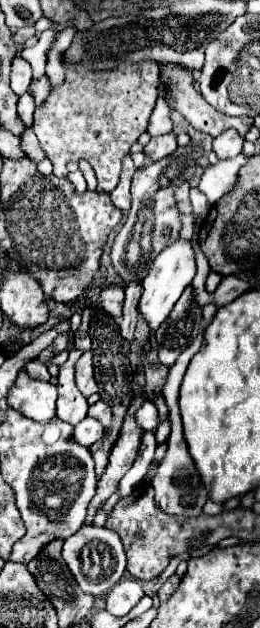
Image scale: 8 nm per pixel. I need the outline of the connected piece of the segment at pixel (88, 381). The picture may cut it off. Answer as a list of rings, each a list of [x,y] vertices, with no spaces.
[[[87,351],[79,357],[79,361],[75,365],[75,385],[85,397],[97,393],[97,389],[99,389],[91,363],[93,363],[93,355],[91,355],[91,351]]]

